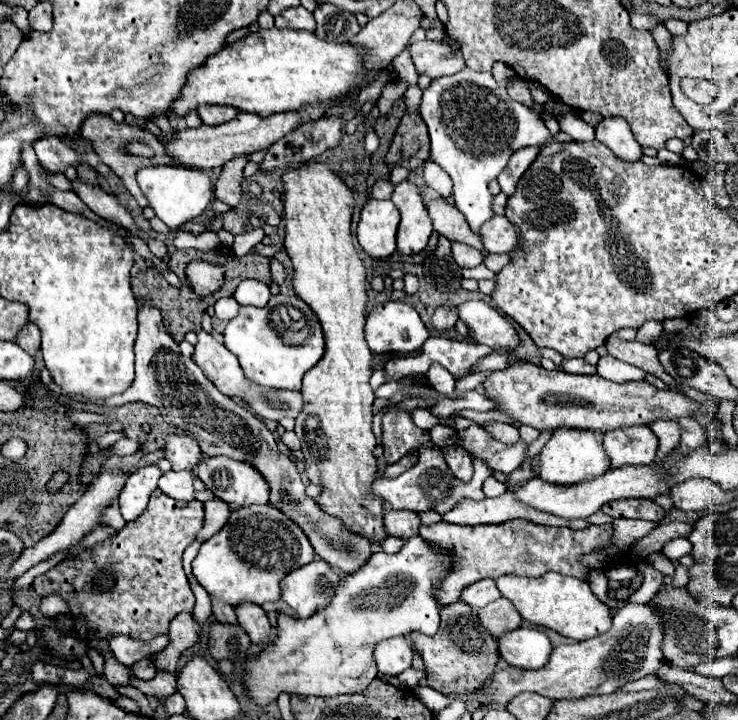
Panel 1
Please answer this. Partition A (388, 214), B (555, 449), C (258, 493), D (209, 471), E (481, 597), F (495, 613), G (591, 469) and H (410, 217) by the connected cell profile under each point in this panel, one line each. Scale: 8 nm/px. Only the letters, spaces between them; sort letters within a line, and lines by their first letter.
A
B G
C D
E
F
H

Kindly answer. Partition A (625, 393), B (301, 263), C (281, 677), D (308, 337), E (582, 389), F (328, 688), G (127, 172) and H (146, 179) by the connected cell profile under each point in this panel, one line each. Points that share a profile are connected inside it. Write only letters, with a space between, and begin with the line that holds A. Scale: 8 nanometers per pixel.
A E
B
C F
D
G
H

